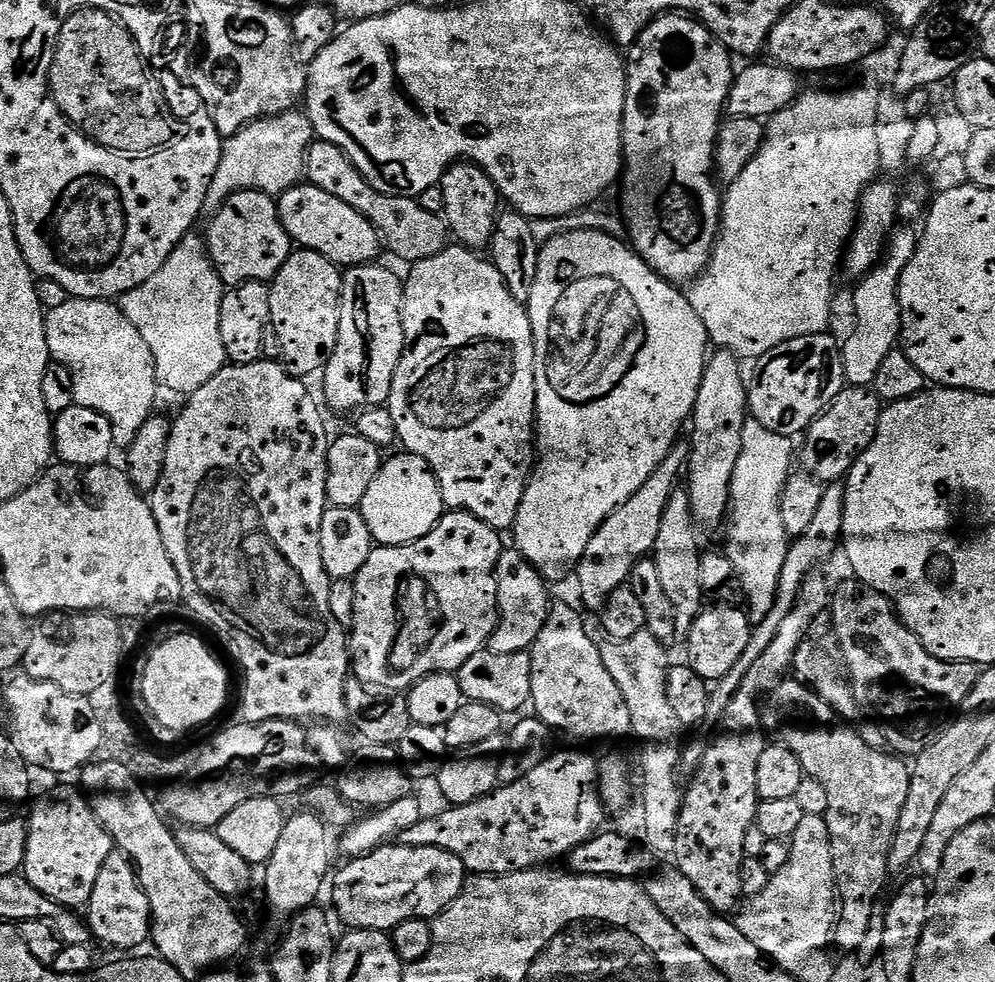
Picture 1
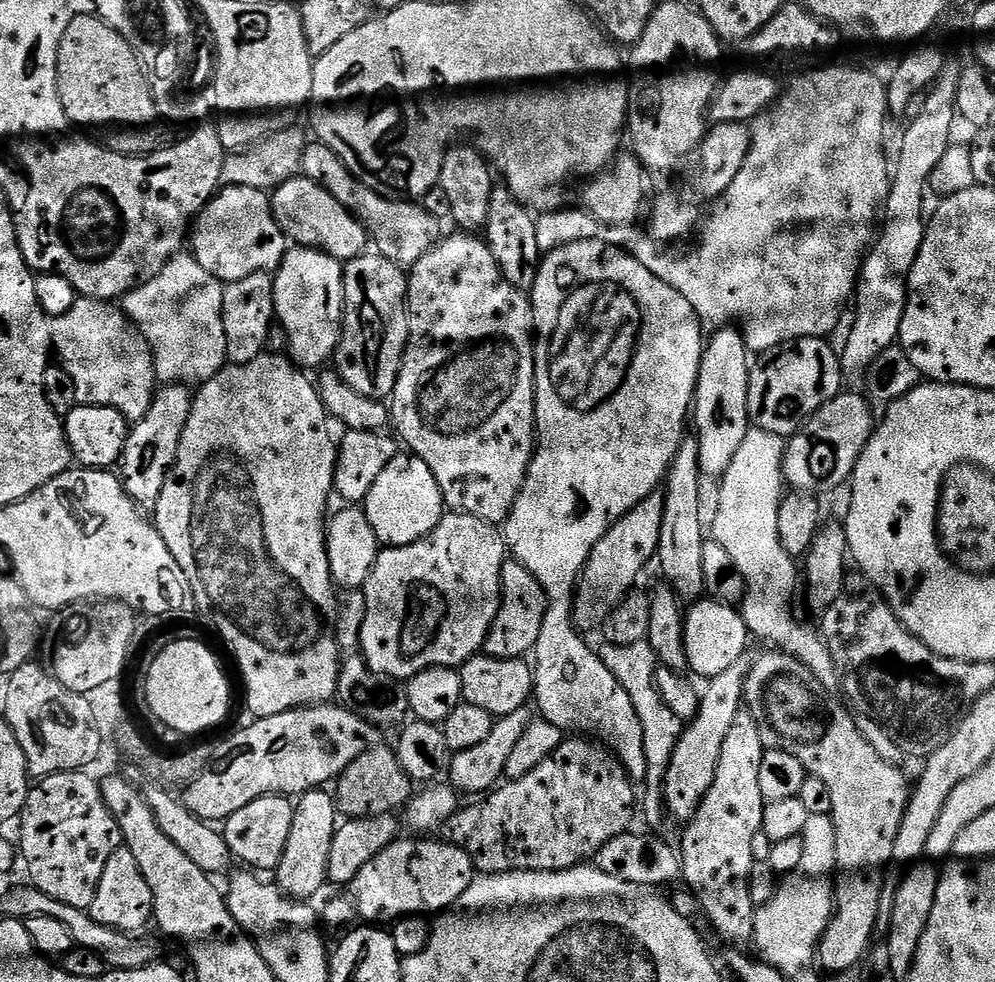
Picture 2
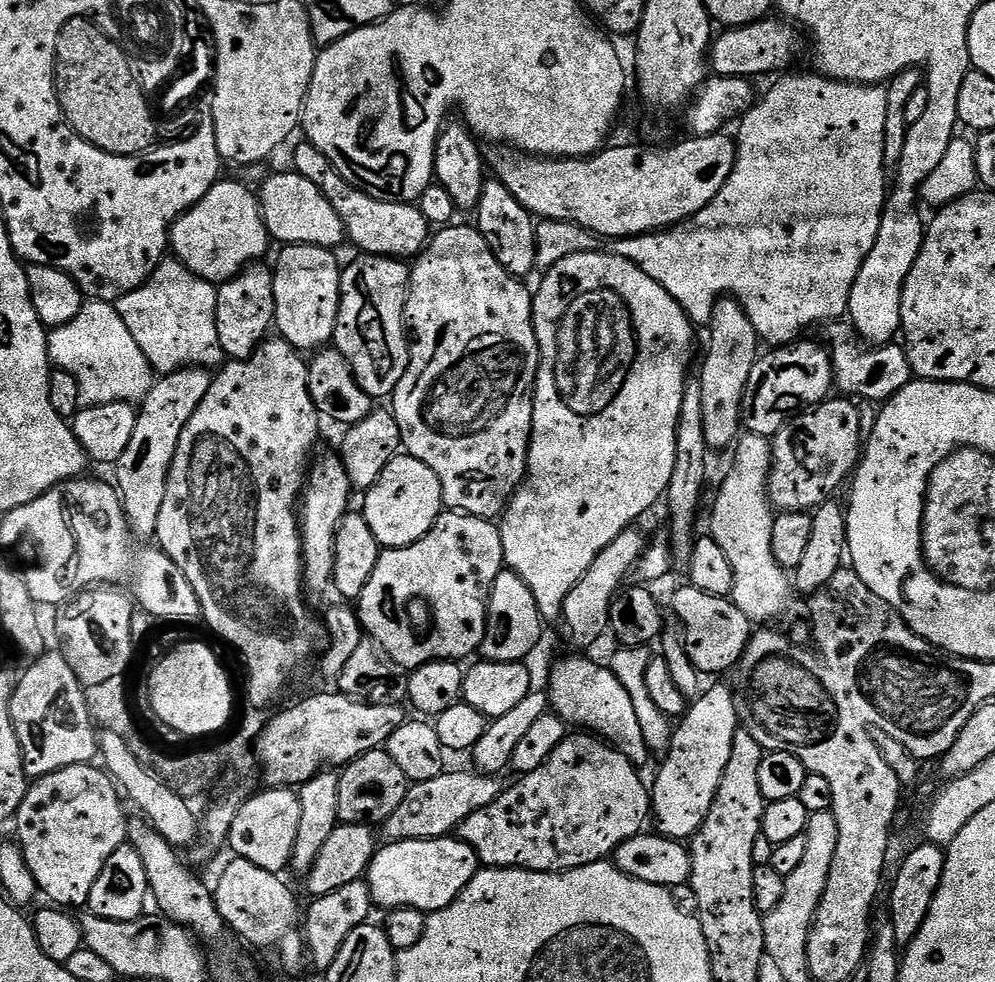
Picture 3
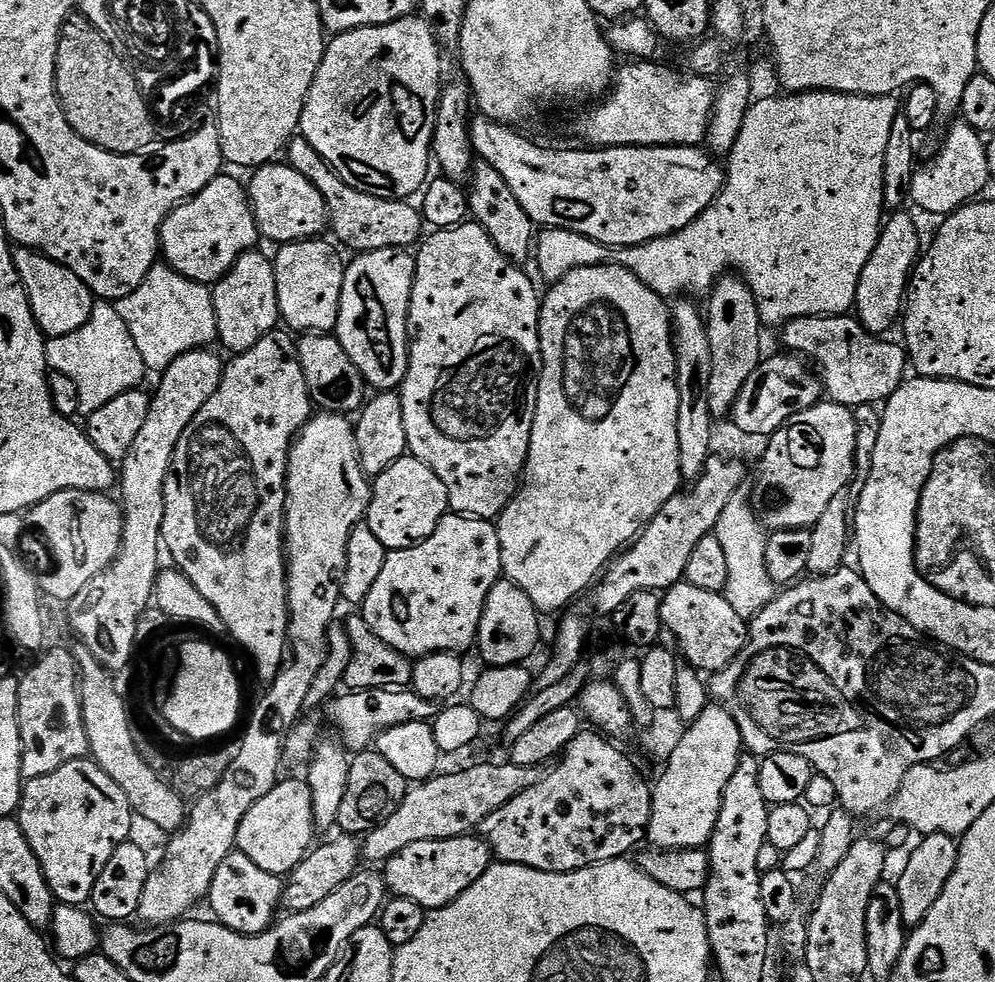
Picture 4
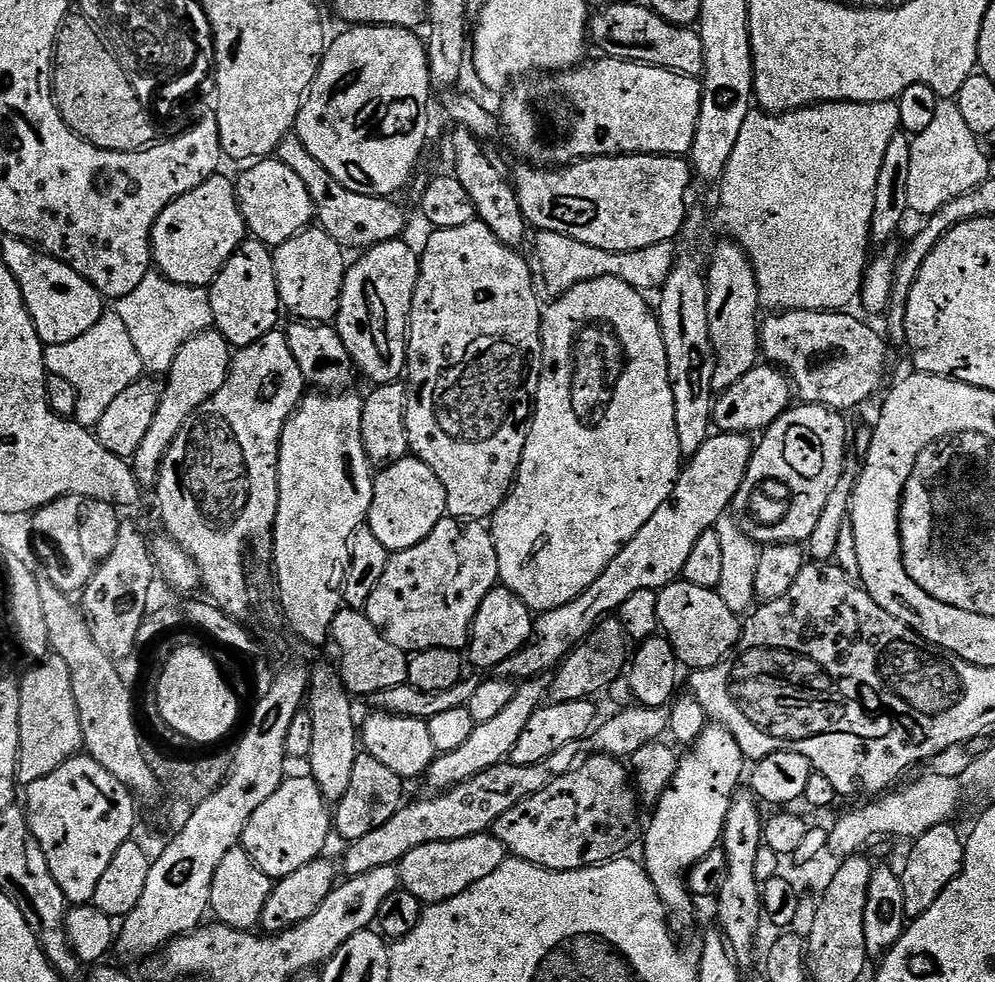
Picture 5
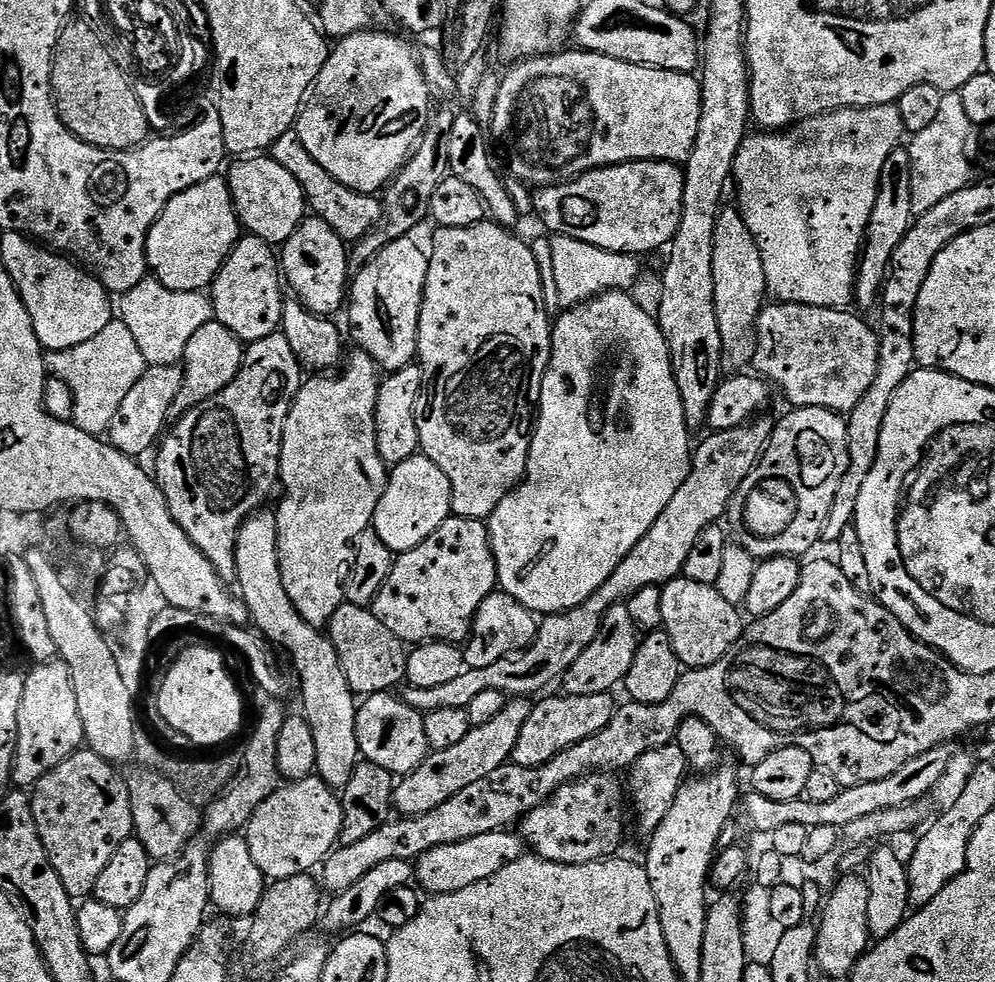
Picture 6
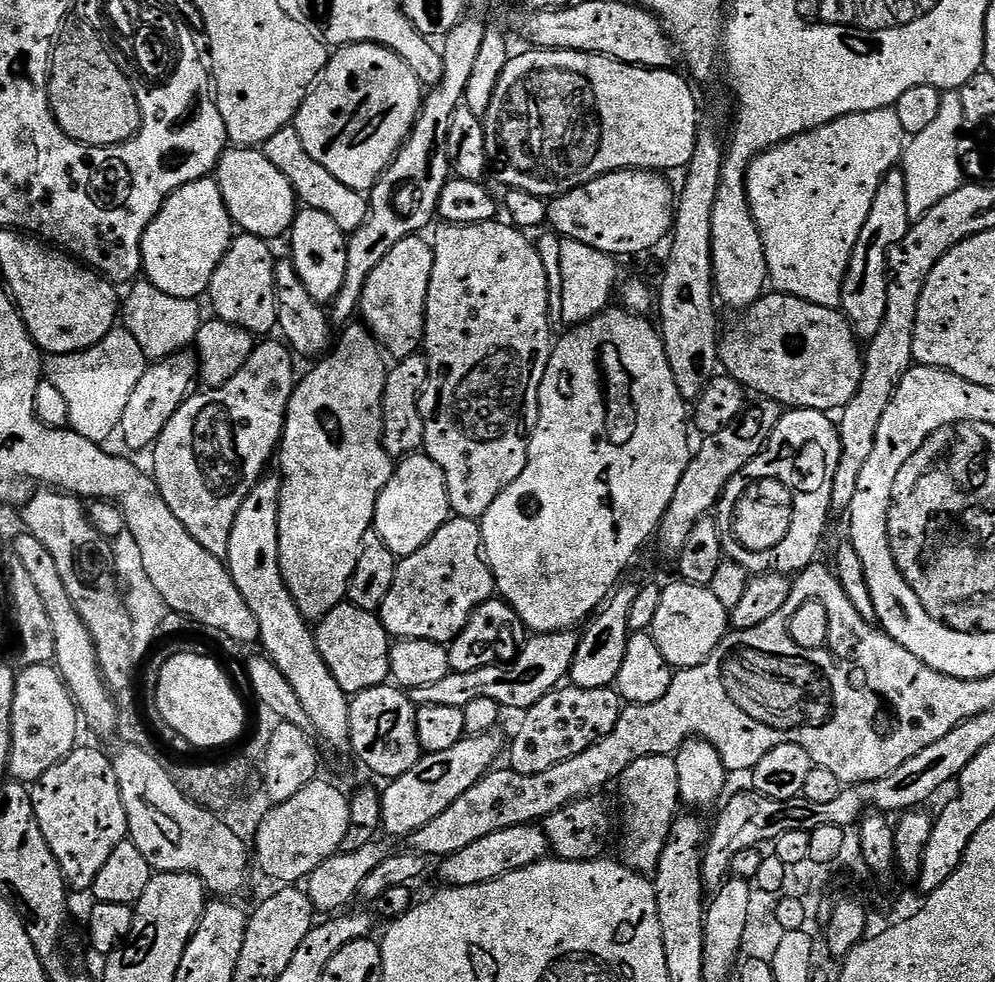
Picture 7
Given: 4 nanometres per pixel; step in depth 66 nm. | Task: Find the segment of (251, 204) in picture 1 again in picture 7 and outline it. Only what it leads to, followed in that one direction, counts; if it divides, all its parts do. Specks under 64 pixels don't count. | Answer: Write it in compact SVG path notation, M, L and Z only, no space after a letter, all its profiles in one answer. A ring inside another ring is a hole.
M215 179L195 180L168 195L140 239L143 275L162 294L196 300L211 289L214 274L233 239L234 225Z

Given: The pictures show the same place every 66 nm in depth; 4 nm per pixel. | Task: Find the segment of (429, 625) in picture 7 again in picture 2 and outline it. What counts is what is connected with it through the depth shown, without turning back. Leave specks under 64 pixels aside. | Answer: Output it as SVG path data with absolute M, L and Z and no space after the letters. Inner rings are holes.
M449 511L440 519L429 536L401 548L385 547L378 554L363 586L365 621L362 622L359 651L365 662L378 674L407 682L427 668L456 668L463 666L483 649L488 632L500 609L500 575L506 559L504 533L497 525L465 512ZM412 580L428 580L446 592L450 600L450 620L442 630L434 650L424 658L404 666L396 656L396 642L402 634L388 626L400 624L400 610L406 586Z

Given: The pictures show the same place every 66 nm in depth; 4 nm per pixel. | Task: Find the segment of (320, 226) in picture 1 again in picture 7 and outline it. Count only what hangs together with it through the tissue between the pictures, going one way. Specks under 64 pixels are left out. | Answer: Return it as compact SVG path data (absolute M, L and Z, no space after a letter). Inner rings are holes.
M232 146L225 151L220 158L220 163L216 166L214 173L216 185L222 190L222 198L226 202L226 210L230 214L233 225L241 233L249 236L259 236L262 240L276 242L280 235L291 233L292 223L296 221L298 211L298 201L296 192L290 186L286 174L266 158L263 151L252 146Z

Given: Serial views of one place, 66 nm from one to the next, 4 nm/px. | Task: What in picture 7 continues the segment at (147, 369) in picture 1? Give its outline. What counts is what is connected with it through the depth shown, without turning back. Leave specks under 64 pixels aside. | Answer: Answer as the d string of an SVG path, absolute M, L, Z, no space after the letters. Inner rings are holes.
M117 326L104 335L94 346L84 348L81 352L71 352L61 356L49 355L42 364L43 379L48 380L58 390L58 394L64 400L64 407L68 410L68 423L73 432L82 434L82 438L90 438L97 442L105 442L119 429L122 410L126 410L126 402L130 400L130 394L134 394L134 386L138 386L138 378L150 367L147 356L142 354L142 346L138 346L138 340L134 334L130 334L127 328Z

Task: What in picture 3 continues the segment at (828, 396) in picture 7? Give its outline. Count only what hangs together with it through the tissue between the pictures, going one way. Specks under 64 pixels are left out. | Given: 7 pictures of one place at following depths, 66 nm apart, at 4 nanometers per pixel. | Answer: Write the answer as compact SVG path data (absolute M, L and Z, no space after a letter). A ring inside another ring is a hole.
M832 322L827 325L826 347L832 357L832 374L837 389L841 388L848 398L861 396L864 400L887 402L898 390L902 390L914 379L908 353L899 343L872 346L867 350L856 334L856 329L848 322ZM868 351L868 352L864 352Z

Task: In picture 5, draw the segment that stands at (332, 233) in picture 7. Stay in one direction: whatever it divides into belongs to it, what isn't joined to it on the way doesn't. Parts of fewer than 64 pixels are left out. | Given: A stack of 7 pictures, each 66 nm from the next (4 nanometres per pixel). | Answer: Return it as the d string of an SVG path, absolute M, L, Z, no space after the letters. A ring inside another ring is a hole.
M309 226L294 238L275 245L272 257L278 278L278 294L285 313L293 312L300 322L327 324L340 313L340 295L344 285L345 249L319 226Z

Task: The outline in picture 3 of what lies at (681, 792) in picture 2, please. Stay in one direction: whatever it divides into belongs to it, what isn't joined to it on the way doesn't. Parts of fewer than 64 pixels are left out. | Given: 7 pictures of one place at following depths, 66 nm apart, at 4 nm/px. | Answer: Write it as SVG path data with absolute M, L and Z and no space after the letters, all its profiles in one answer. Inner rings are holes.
M716 684L713 688L705 687L695 701L689 703L687 712L679 717L671 733L671 743L666 749L668 757L665 758L656 781L651 781L650 784L651 815L654 817L654 824L656 820L660 827L657 828L659 835L688 842L696 835L702 822L706 822L706 814L710 814L710 806L714 806L714 794L718 794L718 786L722 782L726 762L730 762L730 746L734 746L734 738L741 727L739 714L736 713L737 697L737 693L732 693L724 684Z

